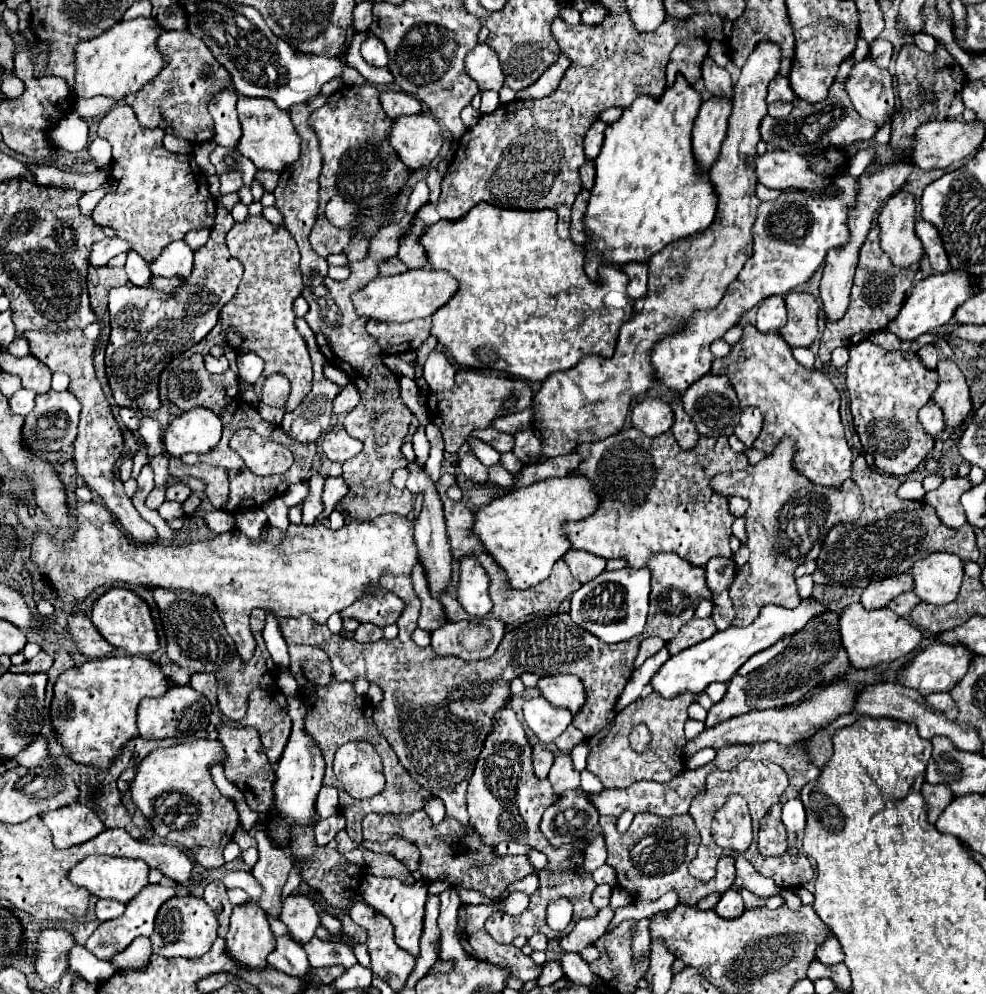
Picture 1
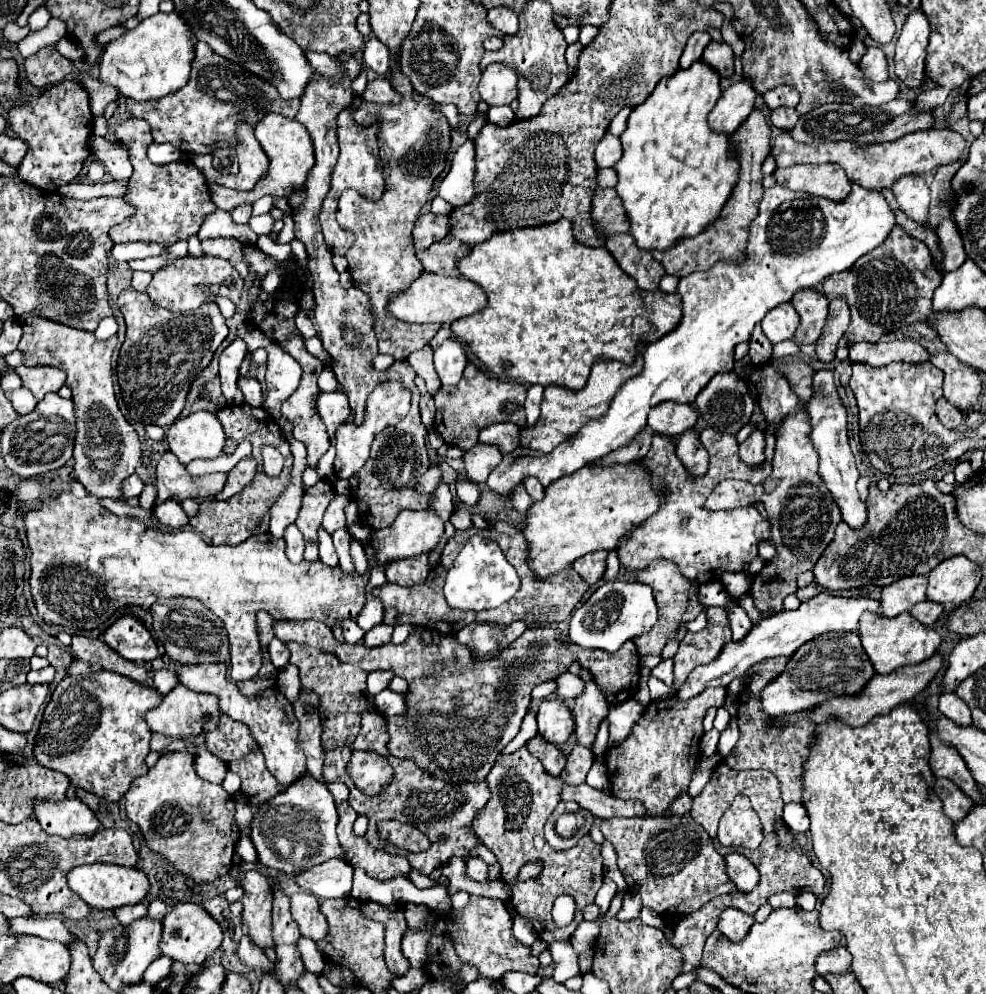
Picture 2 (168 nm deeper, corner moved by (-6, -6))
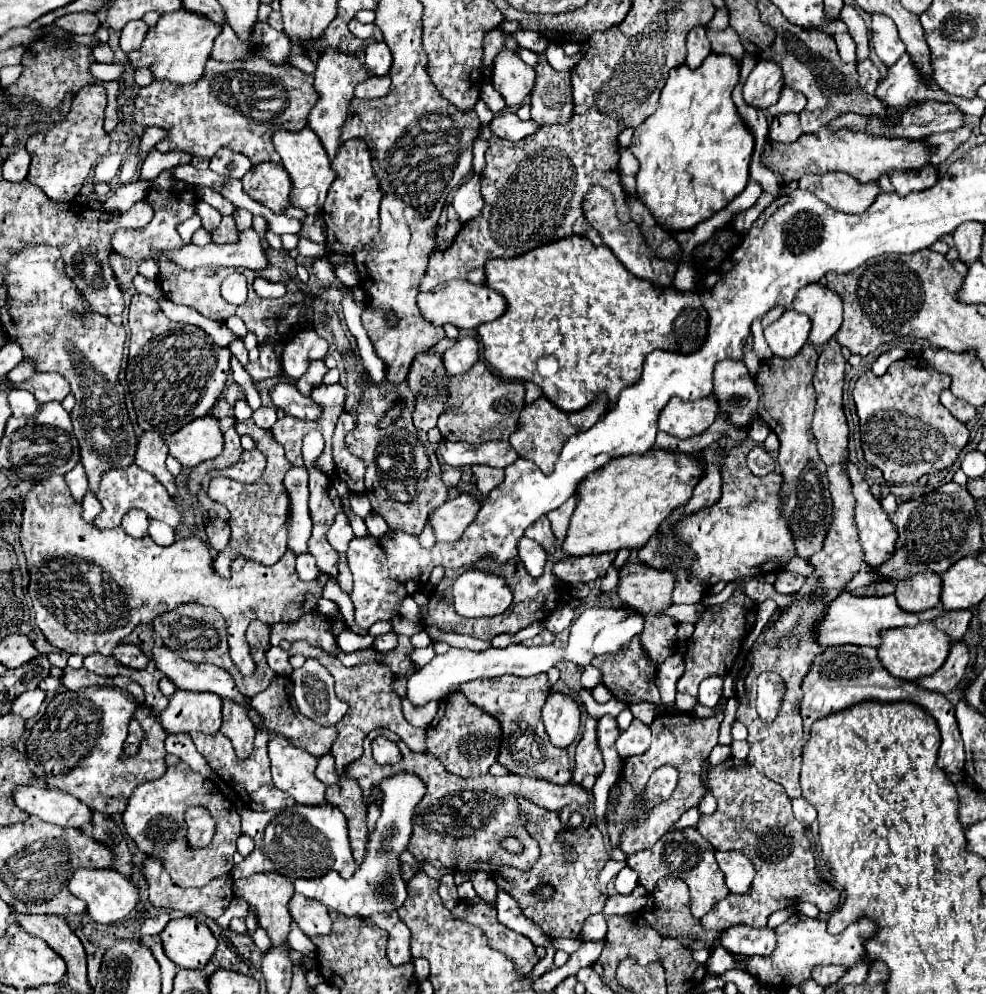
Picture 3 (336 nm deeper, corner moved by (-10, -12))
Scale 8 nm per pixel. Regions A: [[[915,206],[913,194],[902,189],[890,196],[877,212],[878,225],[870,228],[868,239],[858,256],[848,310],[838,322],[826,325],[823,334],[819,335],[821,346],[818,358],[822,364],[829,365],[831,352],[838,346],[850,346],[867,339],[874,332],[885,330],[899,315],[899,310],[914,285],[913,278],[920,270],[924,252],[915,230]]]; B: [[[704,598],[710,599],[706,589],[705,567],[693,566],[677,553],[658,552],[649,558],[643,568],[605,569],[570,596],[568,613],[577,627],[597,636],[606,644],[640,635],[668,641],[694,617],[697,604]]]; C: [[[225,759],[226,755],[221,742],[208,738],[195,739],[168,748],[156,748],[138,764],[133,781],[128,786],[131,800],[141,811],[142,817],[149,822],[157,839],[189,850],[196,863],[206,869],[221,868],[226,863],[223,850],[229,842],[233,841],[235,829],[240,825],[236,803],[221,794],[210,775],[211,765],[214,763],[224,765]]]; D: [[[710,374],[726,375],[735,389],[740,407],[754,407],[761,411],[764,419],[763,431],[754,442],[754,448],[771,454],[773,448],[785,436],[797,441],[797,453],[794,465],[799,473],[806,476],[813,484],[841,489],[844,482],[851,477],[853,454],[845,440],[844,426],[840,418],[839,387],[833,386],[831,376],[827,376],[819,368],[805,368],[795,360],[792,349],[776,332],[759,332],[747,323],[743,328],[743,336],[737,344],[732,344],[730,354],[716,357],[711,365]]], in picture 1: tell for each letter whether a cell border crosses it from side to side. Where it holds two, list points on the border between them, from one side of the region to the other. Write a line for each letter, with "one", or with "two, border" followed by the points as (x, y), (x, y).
A: two, border (878, 225), (880, 247), (894, 264), (905, 266), (915, 262), (919, 263)
B: two, border (645, 567), (650, 571), (650, 592), (647, 617), (642, 635)
C: one
D: one

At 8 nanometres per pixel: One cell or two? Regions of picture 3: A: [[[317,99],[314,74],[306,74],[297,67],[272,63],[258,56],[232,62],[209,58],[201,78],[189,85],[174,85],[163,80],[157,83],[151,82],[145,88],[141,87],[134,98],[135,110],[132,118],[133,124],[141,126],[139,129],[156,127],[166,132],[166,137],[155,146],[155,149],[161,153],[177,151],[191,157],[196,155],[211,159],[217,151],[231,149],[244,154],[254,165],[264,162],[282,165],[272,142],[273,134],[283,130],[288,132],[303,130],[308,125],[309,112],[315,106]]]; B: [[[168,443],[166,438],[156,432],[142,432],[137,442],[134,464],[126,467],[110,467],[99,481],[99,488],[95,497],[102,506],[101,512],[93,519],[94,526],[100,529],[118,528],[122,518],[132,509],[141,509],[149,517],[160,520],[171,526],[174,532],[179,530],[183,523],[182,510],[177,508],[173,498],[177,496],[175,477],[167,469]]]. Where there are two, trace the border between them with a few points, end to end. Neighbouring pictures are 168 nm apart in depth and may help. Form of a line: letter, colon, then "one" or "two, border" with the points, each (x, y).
A: one
B: two, border (134, 463), (136, 462), (151, 473), (164, 486), (166, 492), (172, 498)

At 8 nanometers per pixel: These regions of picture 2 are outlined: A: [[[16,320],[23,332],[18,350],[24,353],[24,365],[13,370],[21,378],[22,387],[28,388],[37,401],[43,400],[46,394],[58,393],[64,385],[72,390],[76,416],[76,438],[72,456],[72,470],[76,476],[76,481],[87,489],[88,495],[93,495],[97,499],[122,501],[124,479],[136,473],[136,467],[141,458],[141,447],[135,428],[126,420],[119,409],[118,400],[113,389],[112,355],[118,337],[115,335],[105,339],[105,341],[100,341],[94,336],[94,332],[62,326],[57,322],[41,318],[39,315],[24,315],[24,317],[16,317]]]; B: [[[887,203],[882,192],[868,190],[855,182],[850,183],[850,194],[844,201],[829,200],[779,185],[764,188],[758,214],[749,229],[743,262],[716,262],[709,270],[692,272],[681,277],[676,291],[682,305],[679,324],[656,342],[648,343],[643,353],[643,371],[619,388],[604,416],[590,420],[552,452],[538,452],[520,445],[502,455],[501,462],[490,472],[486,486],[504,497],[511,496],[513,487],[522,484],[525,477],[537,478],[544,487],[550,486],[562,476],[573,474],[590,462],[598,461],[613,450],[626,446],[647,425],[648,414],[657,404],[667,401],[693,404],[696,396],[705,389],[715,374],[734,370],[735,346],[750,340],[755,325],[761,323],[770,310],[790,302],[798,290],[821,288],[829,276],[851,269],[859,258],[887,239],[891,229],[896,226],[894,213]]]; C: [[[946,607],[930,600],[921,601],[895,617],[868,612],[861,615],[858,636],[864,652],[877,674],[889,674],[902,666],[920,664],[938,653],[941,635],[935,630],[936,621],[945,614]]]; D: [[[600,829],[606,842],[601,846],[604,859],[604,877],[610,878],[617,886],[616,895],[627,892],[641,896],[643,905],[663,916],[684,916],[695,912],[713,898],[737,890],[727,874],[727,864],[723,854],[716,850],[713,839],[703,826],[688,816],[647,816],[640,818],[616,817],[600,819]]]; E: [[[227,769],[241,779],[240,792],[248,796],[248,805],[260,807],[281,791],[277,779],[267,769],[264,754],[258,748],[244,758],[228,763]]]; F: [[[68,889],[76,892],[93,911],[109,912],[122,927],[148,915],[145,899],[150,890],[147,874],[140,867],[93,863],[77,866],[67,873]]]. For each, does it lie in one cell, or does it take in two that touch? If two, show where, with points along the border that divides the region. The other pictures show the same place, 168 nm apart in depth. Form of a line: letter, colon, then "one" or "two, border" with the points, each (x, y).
A: two, border (24, 365), (56, 366), (65, 374), (66, 384)
B: one
C: two, border (907, 611), (918, 621), (934, 627)
D: two, border (606, 841), (614, 850), (617, 858), (617, 868), (623, 876), (628, 891)
E: one
F: two, border (144, 902), (121, 905), (110, 913)

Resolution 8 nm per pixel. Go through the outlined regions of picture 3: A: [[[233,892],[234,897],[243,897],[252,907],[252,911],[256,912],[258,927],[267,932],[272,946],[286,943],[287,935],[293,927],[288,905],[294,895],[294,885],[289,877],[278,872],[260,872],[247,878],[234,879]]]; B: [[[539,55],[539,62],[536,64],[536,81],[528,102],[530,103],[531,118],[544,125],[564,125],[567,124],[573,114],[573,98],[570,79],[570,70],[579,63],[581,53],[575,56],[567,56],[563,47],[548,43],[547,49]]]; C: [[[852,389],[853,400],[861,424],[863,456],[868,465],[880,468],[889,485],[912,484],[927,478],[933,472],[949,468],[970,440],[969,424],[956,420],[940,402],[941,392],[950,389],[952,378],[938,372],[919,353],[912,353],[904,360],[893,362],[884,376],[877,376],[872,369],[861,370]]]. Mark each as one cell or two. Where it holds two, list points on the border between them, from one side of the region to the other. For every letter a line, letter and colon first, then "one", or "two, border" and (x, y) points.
A: one
B: two, border (544, 52), (546, 61), (552, 67), (558, 70), (569, 71)
C: one

